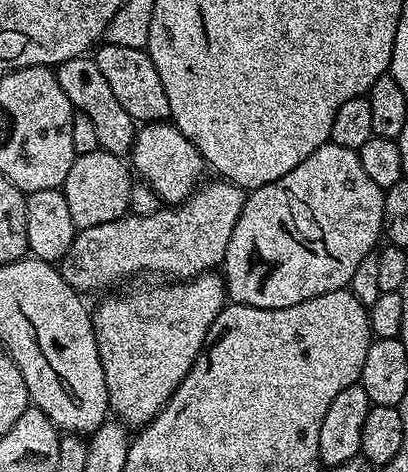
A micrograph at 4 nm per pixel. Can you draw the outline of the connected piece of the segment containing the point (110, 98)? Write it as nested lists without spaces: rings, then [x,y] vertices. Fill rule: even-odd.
[[[90,55],[69,58],[69,62],[54,69],[54,74],[57,82],[61,82],[61,90],[65,90],[65,98],[69,98],[76,113],[93,122],[99,148],[114,156],[126,157],[135,144],[137,122],[121,107],[121,102],[117,102],[108,80],[101,75],[101,70],[97,70],[95,59]]]

